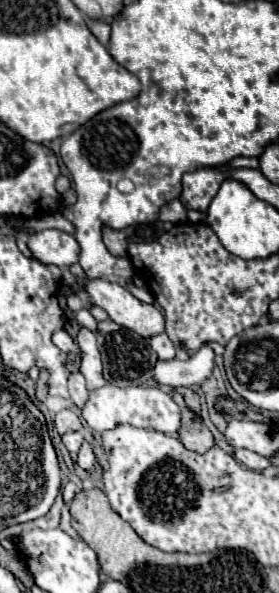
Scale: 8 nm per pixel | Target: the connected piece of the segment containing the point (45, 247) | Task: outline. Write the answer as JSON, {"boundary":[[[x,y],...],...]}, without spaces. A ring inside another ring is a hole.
{"boundary":[[[40,230],[28,236],[28,250],[44,264],[68,268],[78,262],[78,242],[62,230]]]}

